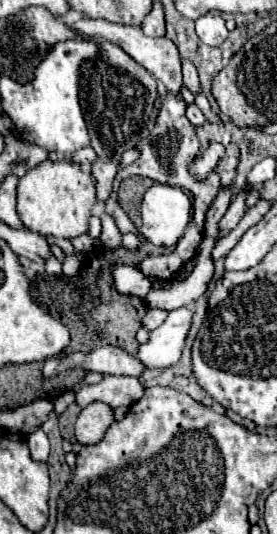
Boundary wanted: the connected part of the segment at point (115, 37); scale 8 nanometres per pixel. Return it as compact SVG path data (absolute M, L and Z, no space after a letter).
M80 20L76 24L72 24L72 28L76 28L80 34L84 36L100 36L106 40L112 40L114 44L118 44L124 52L128 52L138 64L142 64L148 72L152 72L170 94L180 94L182 90L182 76L180 76L180 54L174 46L172 40L168 38L150 38L144 36L140 28L136 26L122 26L122 24L112 24L106 20Z

